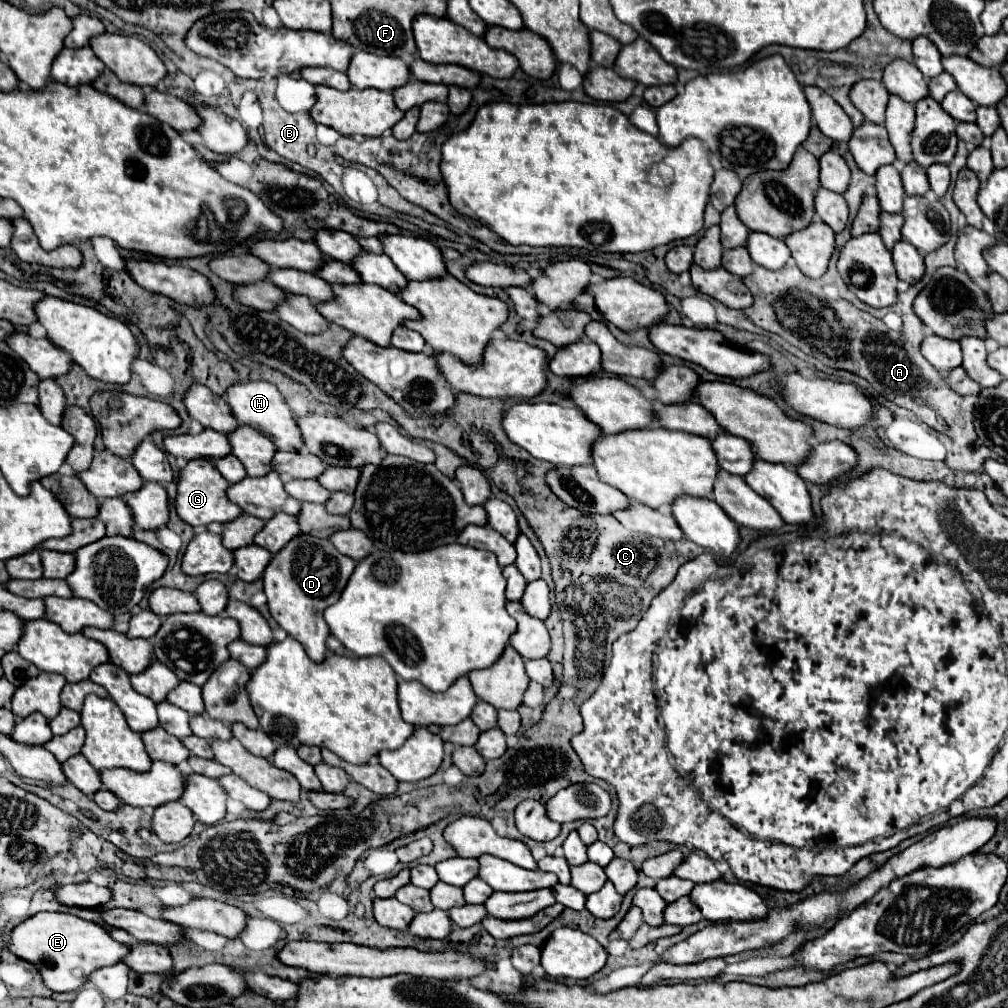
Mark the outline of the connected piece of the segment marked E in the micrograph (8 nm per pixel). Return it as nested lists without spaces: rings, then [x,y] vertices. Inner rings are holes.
[[[60,911],[36,913],[20,923],[12,931],[8,949],[30,961],[40,971],[44,985],[52,991],[78,991],[86,983],[88,973],[94,973],[94,969],[100,969],[102,965],[114,965],[130,953],[130,947],[112,939],[102,925]]]

